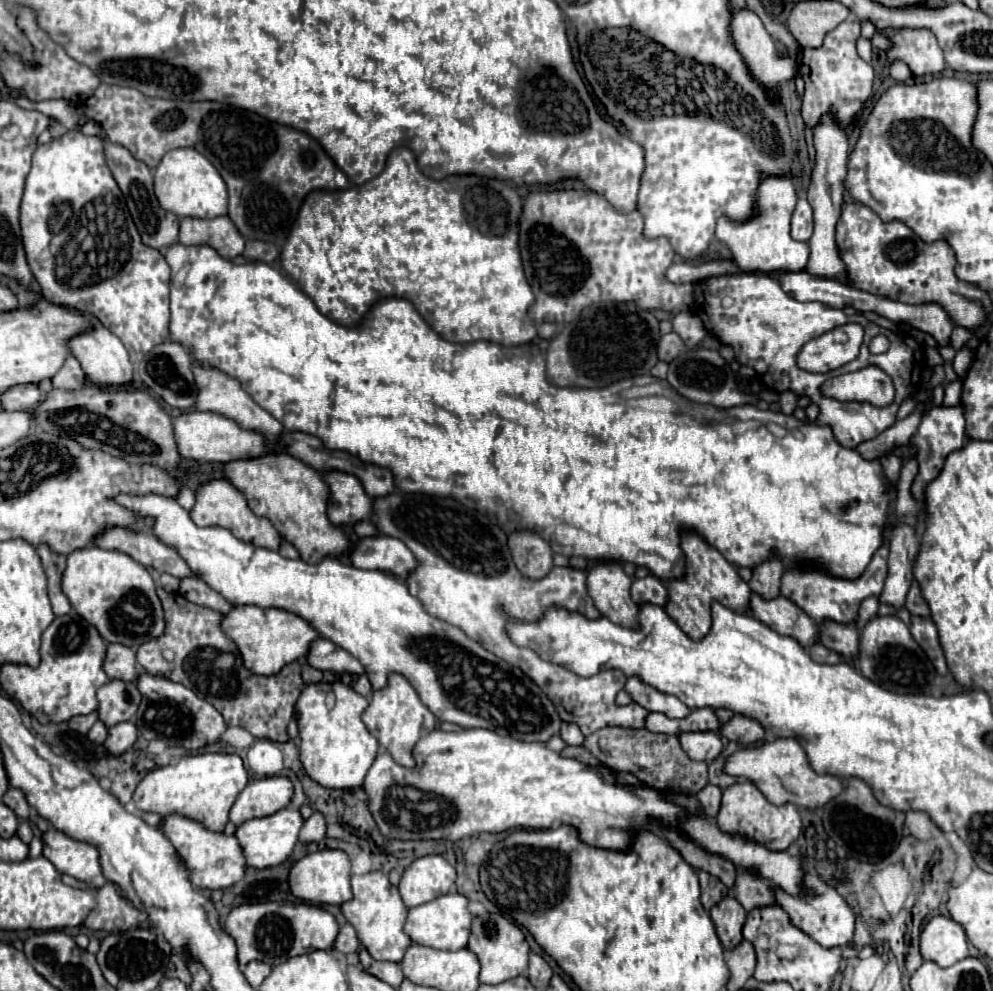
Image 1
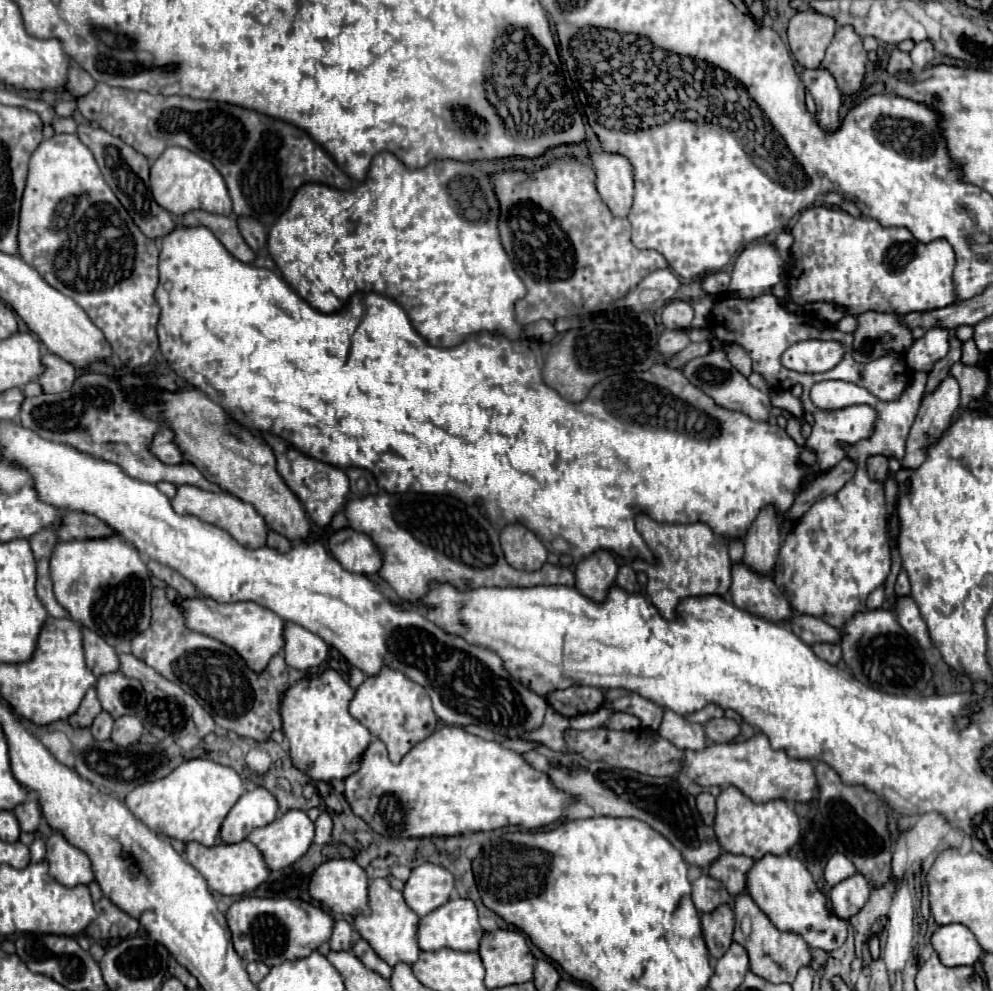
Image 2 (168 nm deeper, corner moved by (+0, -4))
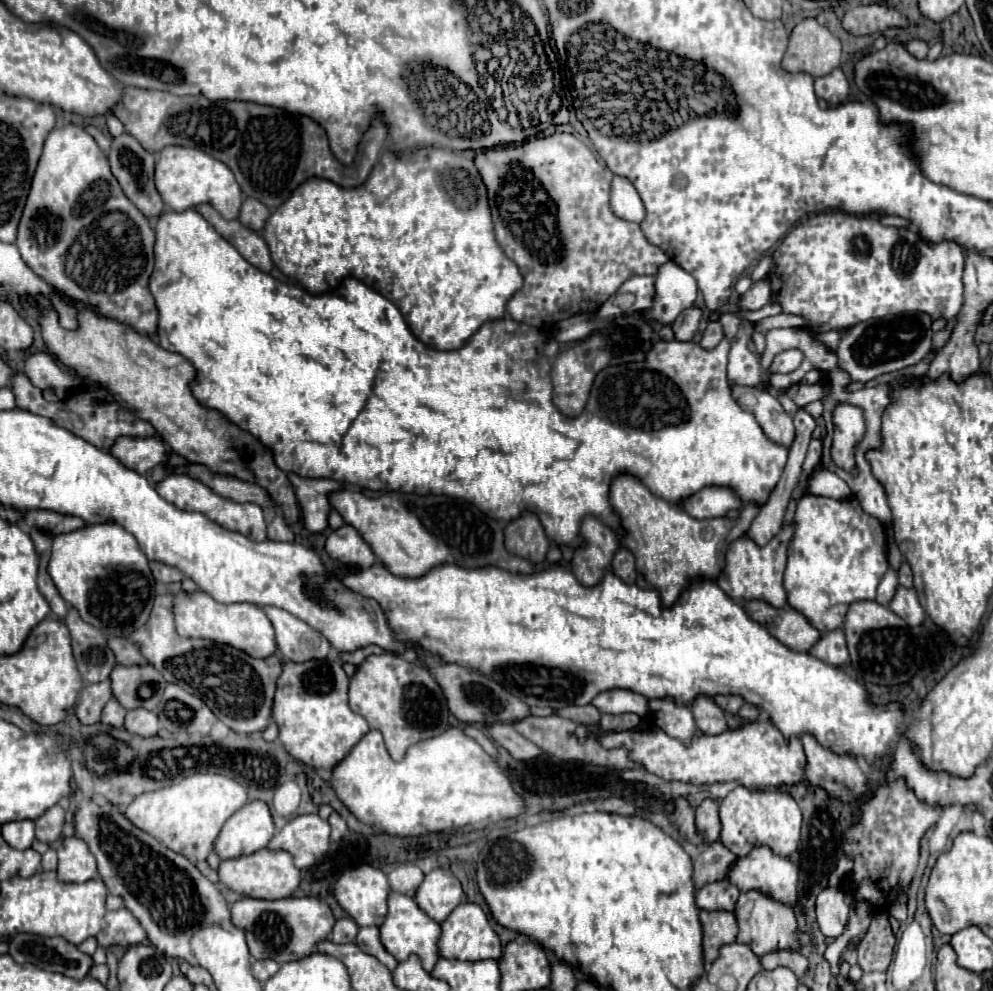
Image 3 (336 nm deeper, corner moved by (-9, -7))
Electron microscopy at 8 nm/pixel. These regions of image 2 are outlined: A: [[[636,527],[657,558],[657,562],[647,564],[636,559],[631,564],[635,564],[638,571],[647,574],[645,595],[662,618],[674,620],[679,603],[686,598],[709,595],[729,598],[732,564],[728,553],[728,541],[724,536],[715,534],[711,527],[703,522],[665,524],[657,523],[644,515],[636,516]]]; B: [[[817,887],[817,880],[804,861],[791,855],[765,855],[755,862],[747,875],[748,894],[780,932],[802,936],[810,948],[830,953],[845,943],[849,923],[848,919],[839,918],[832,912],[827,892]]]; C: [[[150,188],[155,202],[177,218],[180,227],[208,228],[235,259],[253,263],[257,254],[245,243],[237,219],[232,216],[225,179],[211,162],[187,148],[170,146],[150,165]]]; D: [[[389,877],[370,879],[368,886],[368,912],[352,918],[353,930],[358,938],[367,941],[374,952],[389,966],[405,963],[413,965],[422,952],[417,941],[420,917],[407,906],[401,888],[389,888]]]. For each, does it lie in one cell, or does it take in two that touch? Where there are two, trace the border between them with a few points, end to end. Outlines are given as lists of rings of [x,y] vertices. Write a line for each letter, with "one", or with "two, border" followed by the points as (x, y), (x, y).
A: one
B: one
C: two, border (231, 216), (195, 209), (187, 211), (178, 219)
D: one

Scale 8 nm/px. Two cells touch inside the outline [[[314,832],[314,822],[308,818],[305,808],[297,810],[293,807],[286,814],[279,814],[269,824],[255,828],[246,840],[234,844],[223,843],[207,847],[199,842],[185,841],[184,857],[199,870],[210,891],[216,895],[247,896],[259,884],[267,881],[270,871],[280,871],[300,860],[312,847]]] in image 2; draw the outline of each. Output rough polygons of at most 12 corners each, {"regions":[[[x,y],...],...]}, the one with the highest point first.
{"regions":[[[293,807],[247,840],[270,871],[310,850],[314,822]],[[249,840],[203,846],[184,857],[224,897],[247,896],[270,870]]]}

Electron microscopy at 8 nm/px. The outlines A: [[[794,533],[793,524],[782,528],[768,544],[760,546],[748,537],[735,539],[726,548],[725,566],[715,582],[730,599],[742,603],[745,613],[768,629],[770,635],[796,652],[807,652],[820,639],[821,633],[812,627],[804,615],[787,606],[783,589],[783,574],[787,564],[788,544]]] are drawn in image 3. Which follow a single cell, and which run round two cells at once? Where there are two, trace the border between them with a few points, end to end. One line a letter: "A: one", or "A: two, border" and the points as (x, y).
A: two, border (742, 603), (751, 599), (760, 599), (776, 607), (786, 606)

